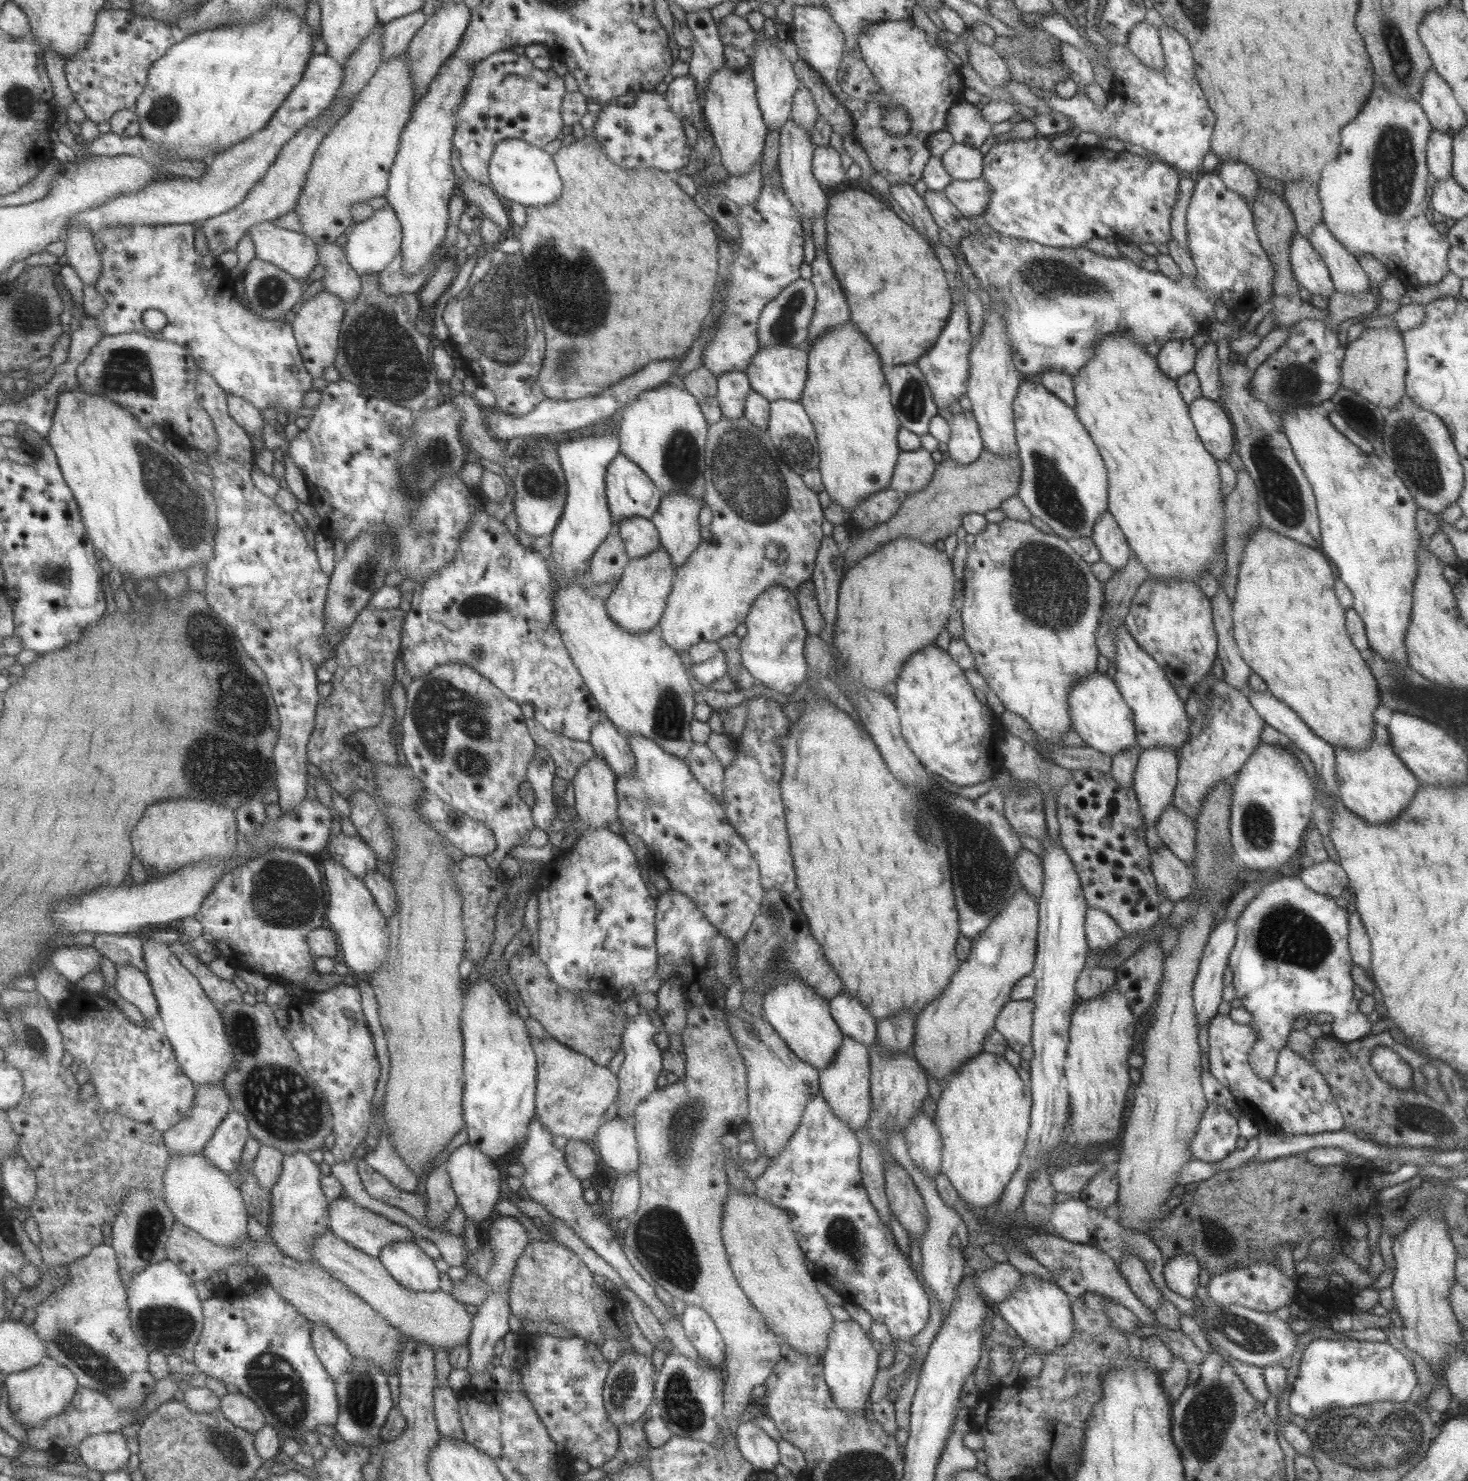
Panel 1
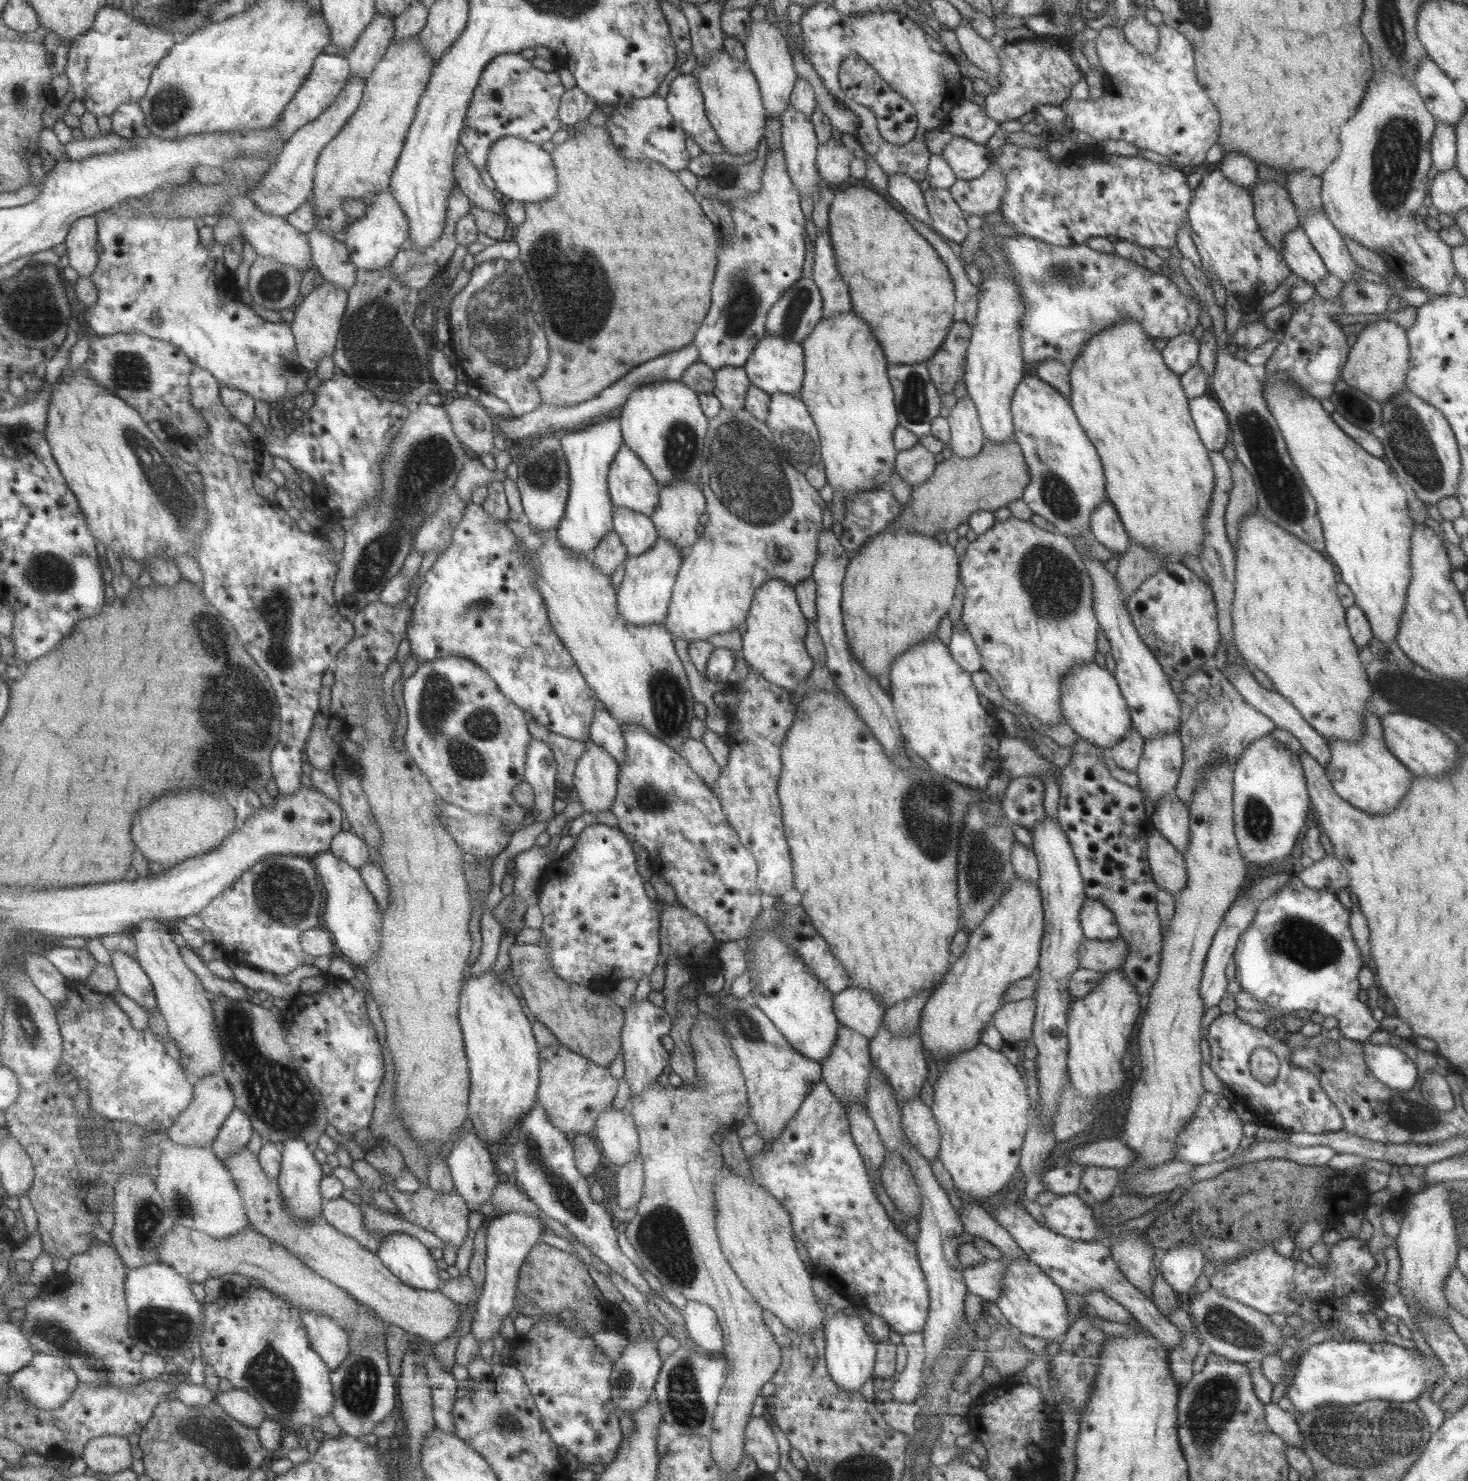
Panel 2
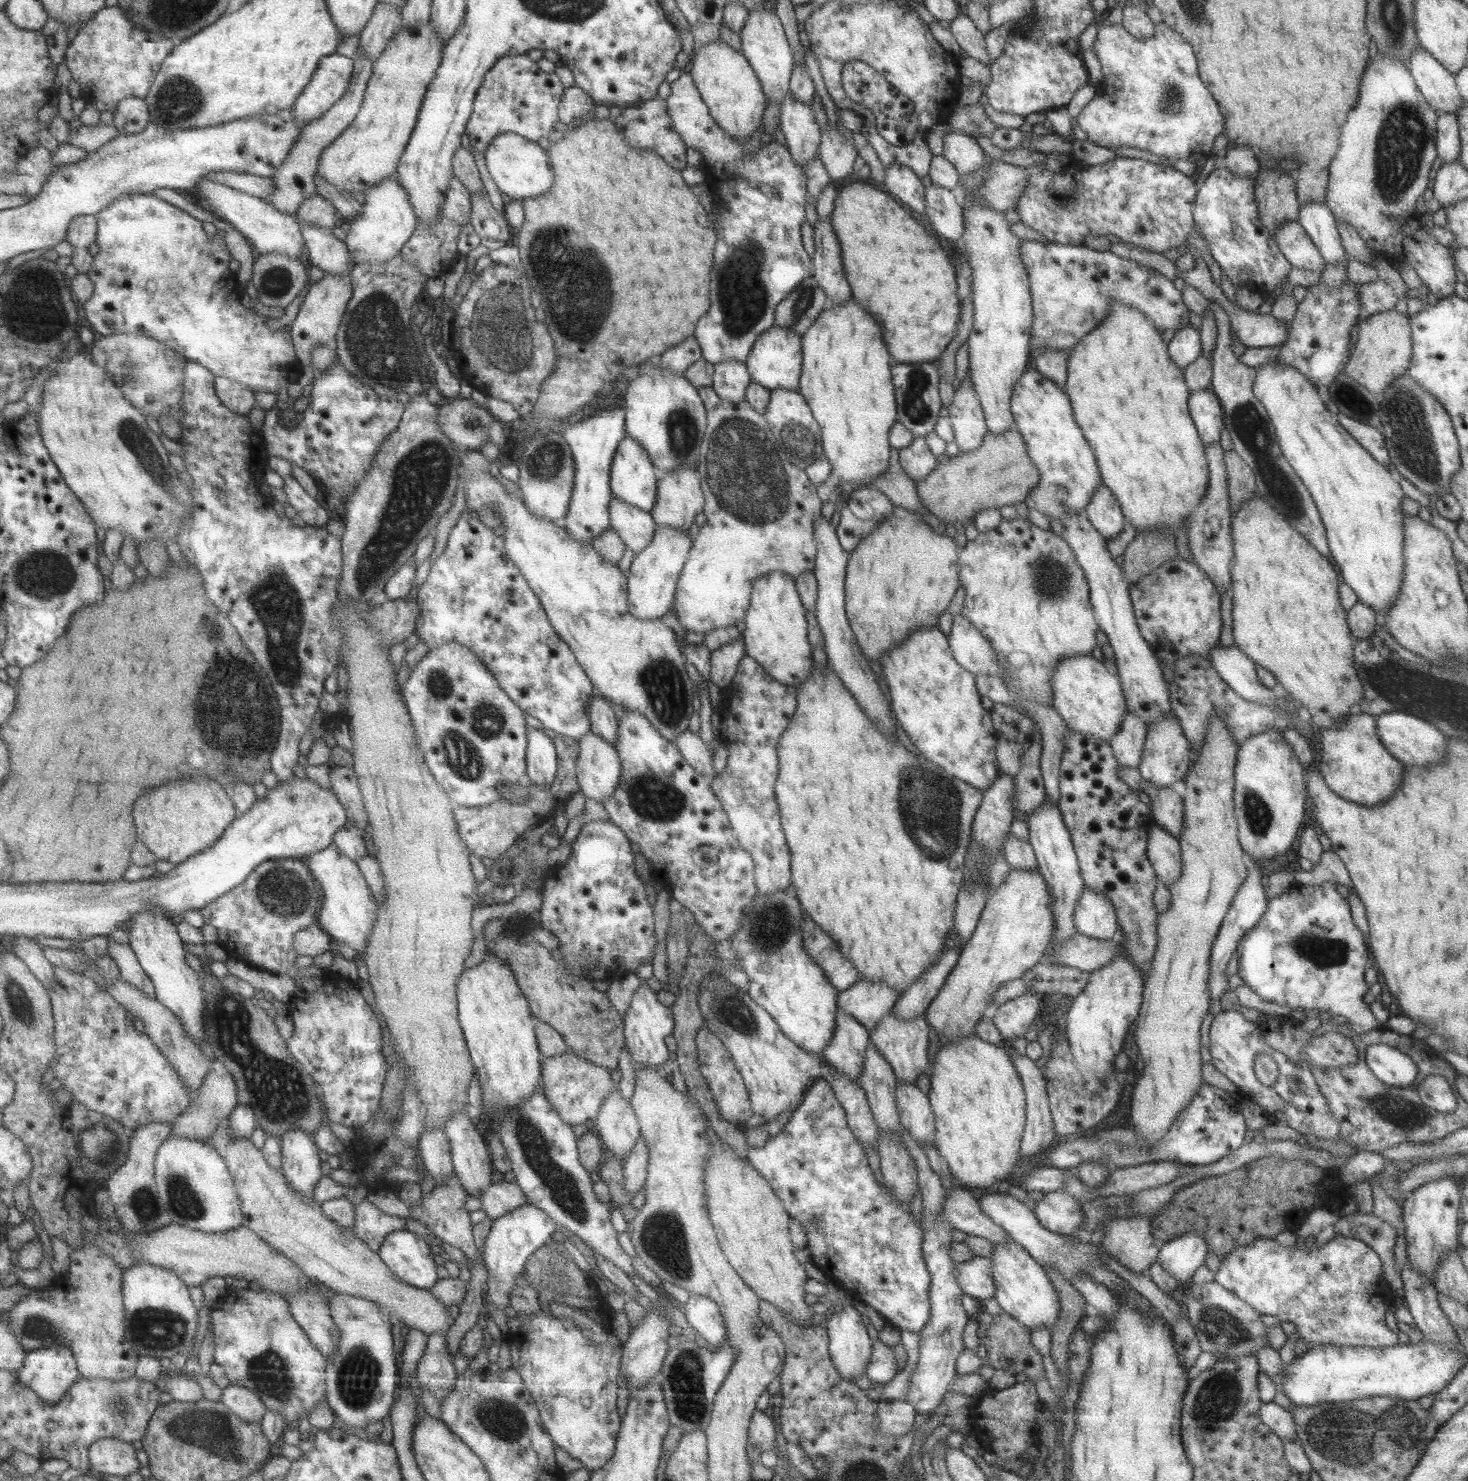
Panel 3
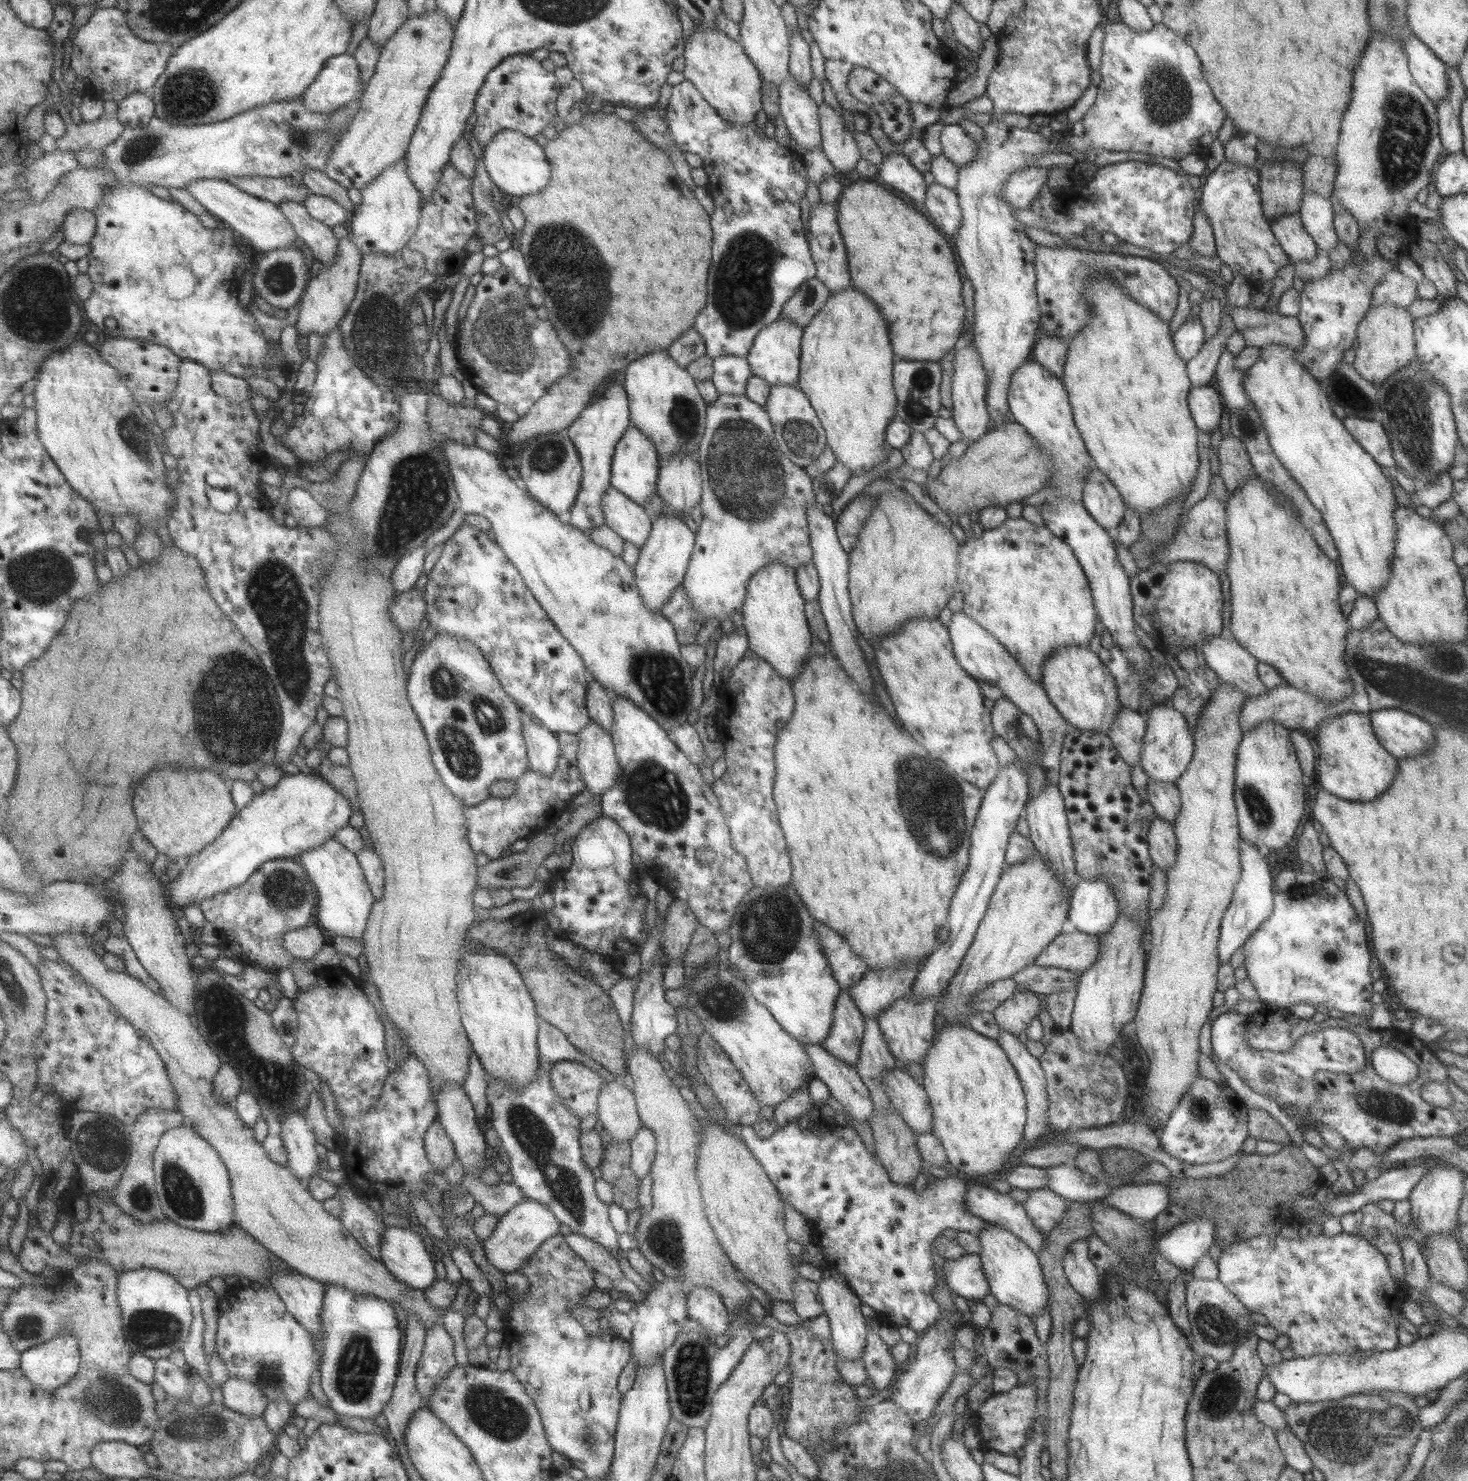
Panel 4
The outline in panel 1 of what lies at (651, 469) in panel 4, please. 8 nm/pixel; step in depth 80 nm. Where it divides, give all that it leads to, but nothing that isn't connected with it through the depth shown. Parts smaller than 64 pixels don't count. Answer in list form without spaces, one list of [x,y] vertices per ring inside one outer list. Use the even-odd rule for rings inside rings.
[[[617,453],[607,465],[605,473],[605,496],[611,522],[616,526],[620,520],[630,516],[650,519],[663,497],[660,490],[649,480],[649,477],[633,461]]]

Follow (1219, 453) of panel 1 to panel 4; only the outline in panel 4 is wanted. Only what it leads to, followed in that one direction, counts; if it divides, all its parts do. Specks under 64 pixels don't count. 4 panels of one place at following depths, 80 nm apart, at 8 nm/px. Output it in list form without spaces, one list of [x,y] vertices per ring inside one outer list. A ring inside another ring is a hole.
[[[1210,384],[1192,386],[1189,389],[1188,409],[1197,430],[1210,435],[1214,430],[1218,429],[1219,416],[1223,414],[1221,408],[1222,399]]]

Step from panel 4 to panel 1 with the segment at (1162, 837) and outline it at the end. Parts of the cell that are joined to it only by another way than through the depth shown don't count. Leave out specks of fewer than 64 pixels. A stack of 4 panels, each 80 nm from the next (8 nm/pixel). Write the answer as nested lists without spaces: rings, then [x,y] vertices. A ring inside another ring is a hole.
[[[1168,848],[1149,852],[1149,856],[1156,888],[1163,899],[1174,903],[1187,897],[1194,890],[1194,872],[1185,866],[1184,862],[1179,861]]]

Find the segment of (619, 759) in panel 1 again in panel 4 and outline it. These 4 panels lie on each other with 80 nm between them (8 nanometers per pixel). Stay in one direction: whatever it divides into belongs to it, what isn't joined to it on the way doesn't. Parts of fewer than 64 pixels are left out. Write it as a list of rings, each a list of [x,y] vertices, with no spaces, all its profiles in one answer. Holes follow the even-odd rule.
[[[596,680],[588,682],[585,701],[588,719],[601,727],[607,735],[611,735],[613,731],[612,699],[613,697]]]

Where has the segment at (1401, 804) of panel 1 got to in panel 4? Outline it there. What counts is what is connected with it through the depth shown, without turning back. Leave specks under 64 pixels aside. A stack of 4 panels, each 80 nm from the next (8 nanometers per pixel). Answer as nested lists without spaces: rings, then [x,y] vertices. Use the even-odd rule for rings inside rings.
[[[1345,713],[1325,720],[1316,736],[1318,783],[1326,791],[1346,801],[1367,802],[1381,796],[1393,782],[1397,759],[1389,754],[1373,734],[1369,713]]]

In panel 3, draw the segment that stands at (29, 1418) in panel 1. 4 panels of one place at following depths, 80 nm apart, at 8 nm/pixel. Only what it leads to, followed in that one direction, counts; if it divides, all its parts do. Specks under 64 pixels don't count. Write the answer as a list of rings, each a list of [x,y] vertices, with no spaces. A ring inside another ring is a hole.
[[[57,1344],[56,1346],[29,1351],[23,1368],[17,1372],[20,1381],[40,1394],[47,1404],[57,1404],[68,1394],[71,1386],[82,1379],[78,1360],[73,1355],[73,1348]]]

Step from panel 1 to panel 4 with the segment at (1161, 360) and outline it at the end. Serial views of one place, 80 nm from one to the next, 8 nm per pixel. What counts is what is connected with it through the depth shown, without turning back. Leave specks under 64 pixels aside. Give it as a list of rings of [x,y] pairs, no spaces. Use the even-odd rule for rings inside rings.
[[[1186,317],[1172,337],[1175,354],[1183,361],[1187,362],[1195,356],[1203,346],[1203,327],[1199,319]]]

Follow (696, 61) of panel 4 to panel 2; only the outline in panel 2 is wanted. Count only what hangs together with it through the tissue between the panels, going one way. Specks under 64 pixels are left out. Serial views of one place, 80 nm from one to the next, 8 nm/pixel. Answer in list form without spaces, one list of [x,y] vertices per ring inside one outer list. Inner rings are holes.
[[[718,50],[694,73],[698,78],[707,121],[725,152],[743,156],[756,151],[759,140],[763,139],[766,115],[759,85],[747,63],[731,58],[724,50]]]

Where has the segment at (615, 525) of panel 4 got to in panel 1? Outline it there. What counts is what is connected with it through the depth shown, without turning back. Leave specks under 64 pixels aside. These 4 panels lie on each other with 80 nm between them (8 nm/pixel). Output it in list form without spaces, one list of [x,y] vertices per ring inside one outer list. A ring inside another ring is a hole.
[[[630,516],[620,520],[614,530],[621,537],[629,559],[647,556],[660,546],[657,529],[650,519]]]

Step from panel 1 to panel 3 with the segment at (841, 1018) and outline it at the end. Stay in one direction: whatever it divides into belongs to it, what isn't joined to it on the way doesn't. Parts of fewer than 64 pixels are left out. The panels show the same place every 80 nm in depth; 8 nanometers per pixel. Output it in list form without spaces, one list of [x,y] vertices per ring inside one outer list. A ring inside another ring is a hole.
[[[857,981],[849,988],[838,991],[836,1008],[848,1014],[870,1033],[875,1025],[890,1012],[900,990],[879,982]]]

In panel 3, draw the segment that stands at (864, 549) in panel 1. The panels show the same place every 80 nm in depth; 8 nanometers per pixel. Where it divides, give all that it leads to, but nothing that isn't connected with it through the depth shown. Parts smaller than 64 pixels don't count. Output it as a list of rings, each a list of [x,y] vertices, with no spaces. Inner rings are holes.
[[[1012,426],[1003,434],[987,433],[982,443],[971,452],[959,452],[952,457],[944,457],[927,476],[916,481],[916,494],[920,503],[936,516],[941,523],[955,526],[956,523],[970,522],[977,511],[1001,508],[1024,502],[1027,493],[1037,484],[1039,473],[1029,460],[1021,435]]]

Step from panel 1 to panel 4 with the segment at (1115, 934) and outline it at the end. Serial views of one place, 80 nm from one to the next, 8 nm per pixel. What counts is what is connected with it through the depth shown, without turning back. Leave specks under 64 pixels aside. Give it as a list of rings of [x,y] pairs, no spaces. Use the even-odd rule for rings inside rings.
[[[1079,879],[1067,914],[1077,931],[1099,938],[1108,934],[1118,917],[1116,898],[1102,880]]]

